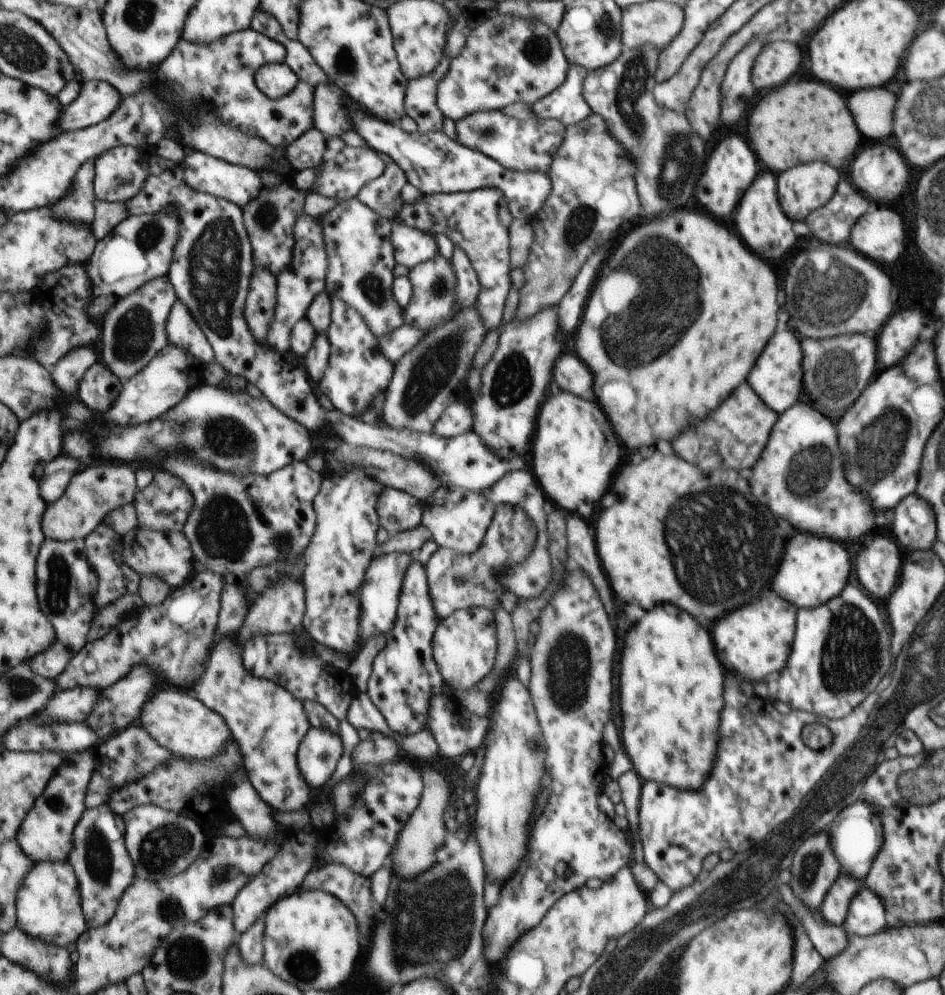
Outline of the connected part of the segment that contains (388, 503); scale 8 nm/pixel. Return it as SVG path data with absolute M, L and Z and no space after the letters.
M384 488L377 500L380 524L389 536L421 524L422 508L417 498L396 488Z

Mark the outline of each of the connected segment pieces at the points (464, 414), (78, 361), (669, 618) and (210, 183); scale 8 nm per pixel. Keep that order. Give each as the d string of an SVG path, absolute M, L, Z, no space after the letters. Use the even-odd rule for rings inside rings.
M456 401L450 404L440 420L434 424L434 435L452 438L464 434L472 428L472 410L470 403Z
M78 348L64 356L52 372L56 372L56 388L60 392L68 392L68 400L76 398L78 382L82 380L84 372L96 362L96 354L92 348Z
M660 604L640 618L624 638L620 654L620 710L622 742L635 772L643 781L656 781L684 792L698 792L716 764L718 722L722 702L724 672L716 658L710 634L684 610Z
M188 149L188 154L179 167L184 170L185 181L193 189L203 190L210 196L231 201L241 209L256 199L263 190L263 177L255 169L248 168L247 165L230 164L228 161L220 160L205 152Z

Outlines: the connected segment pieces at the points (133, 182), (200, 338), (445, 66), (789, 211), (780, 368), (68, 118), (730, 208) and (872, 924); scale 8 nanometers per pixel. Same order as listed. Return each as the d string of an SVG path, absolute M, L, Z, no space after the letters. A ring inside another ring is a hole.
M116 146L104 152L104 156L97 156L96 198L104 202L125 202L138 196L148 178L146 154L147 151L134 146Z
M176 302L167 322L169 344L188 348L192 358L200 362L212 362L214 354L198 324L192 320L186 304Z
M443 55L430 74L409 81L405 92L405 114L417 124L420 132L436 132L443 128L443 114L436 106L436 90L448 72L450 59Z
M810 162L810 164L800 164L786 172L781 172L776 179L778 200L784 214L791 221L804 221L810 212L828 204L828 201L837 192L836 186L842 176L838 174L838 169L834 170L832 166L826 166L822 162Z
M788 330L776 332L772 340L766 344L764 352L756 360L752 372L748 374L748 384L751 389L768 405L768 408L782 414L791 406L798 403L798 398L803 391L803 352L796 336Z
M90 80L81 84L78 97L70 105L63 106L63 115L60 116L59 126L64 128L64 132L74 132L74 130L85 129L86 126L102 123L104 118L108 120L108 116L112 116L116 112L116 108L120 108L120 98L122 93L118 94L112 84L106 80Z
M736 134L722 138L707 160L706 170L704 170L704 174L702 174L702 178L698 180L698 186L696 186L696 198L700 200L700 204L708 212L712 212L718 218L724 218L730 212L734 214L735 208L740 204L748 186L758 176L760 170L756 172L756 168L761 168L761 166L759 162L756 162L756 154L751 145L748 146L746 140L736 136Z
M862 888L850 902L844 930L856 936L870 936L880 932L884 926L884 906L880 898L876 892L870 892L869 888Z

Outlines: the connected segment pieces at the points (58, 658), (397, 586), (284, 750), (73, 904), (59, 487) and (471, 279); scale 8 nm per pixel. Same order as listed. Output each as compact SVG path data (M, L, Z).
M45 538L36 557L36 580L39 608L55 627L55 643L30 660L24 660L24 664L30 666L34 674L55 679L89 643L91 627L97 615L95 596L99 581L96 572L88 566L86 540L59 541Z
M392 552L373 558L364 574L364 584L360 586L360 646L378 634L386 634L392 630L392 624L396 622L400 594L404 574L408 572L408 566L412 564L412 553Z
M226 638L214 646L212 668L208 668L208 676L204 676L192 692L194 696L200 696L208 708L216 708L216 712L232 724L232 732L236 732L236 738L240 738L240 748L244 748L248 780L266 804L276 810L302 810L304 806L314 804L312 800L316 798L316 792L306 788L296 764L298 744L311 727L308 714L302 708L302 700L268 680L250 676L242 668L240 648L232 638Z
M68 861L34 863L18 888L18 927L47 944L66 947L88 930L80 897L76 874Z
M60 456L60 460L52 460L46 468L46 475L41 480L41 495L47 504L52 504L66 492L72 476L76 474L78 462Z
M454 245L454 255L451 259L454 272L456 273L456 307L470 308L477 304L477 298L480 294L480 282L478 280L478 274L474 270L471 260L466 256L466 253L462 248Z

